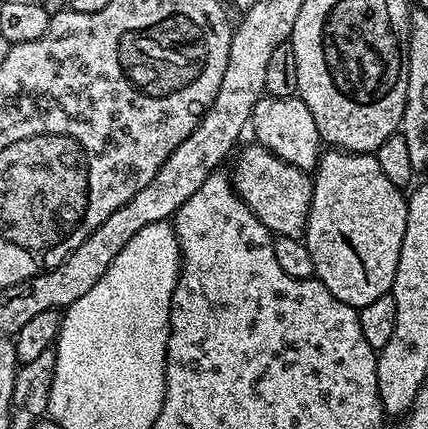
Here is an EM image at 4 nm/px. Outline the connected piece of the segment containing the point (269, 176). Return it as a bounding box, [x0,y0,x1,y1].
[232,145,314,236]

